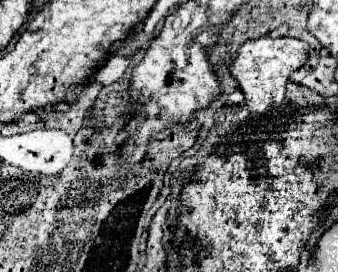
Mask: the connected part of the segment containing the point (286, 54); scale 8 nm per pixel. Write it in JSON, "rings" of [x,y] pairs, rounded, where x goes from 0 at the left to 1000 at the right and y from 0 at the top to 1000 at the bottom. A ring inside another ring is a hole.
{"rings":[[[781,129],[769,143],[728,151],[710,165],[692,232],[680,239],[680,268],[722,342],[722,379],[746,415],[781,415],[799,386],[828,386],[840,364],[852,283],[905,232],[911,158],[864,136],[799,136]]]}

